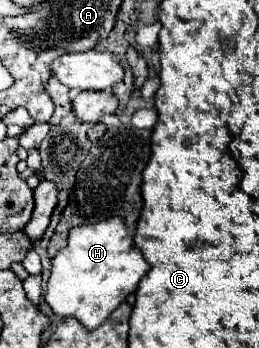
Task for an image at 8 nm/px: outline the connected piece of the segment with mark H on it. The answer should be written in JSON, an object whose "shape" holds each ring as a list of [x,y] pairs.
{"shape":[[[118,217],[104,219],[100,223],[80,225],[70,231],[68,245],[52,259],[52,273],[46,285],[46,303],[60,317],[76,317],[86,329],[96,329],[102,325],[108,315],[138,287],[138,281],[150,271],[150,265],[144,261],[138,247],[134,247],[134,233]]]}

